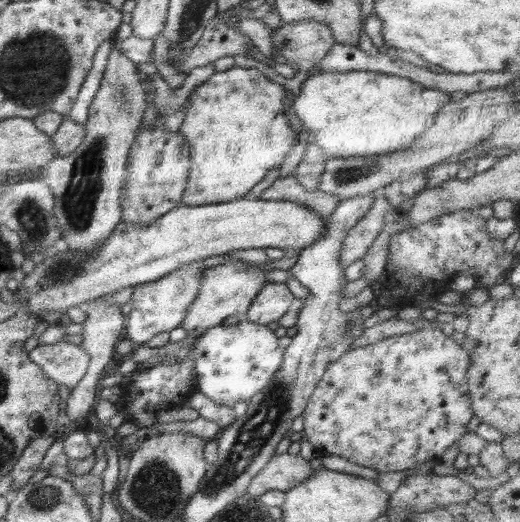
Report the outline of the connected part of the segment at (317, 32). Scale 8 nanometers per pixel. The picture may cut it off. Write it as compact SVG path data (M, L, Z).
M297 20L292 23L284 22L280 27L272 28L271 36L271 43L274 43L274 47L276 47L276 53L282 55L282 57L286 57L286 59L293 62L293 65L297 64L301 68L296 72L294 77L289 79L285 78L280 75L274 67L270 67L264 61L257 61L246 55L234 56L234 64L246 69L257 68L265 77L273 83L284 86L290 91L289 93L292 93L294 96L298 96L302 83L312 74L311 70L319 65L323 57L330 51L330 48L337 42L331 29L325 23L314 20Z

